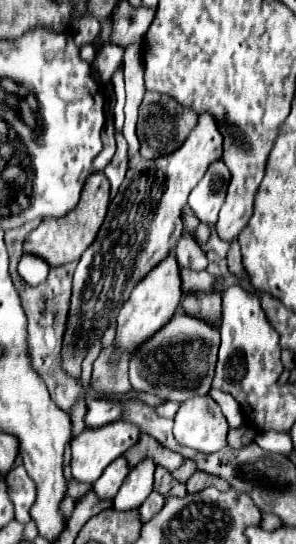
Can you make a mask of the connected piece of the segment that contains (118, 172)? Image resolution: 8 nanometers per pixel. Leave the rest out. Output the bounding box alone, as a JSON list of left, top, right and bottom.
[104,132,128,198]

